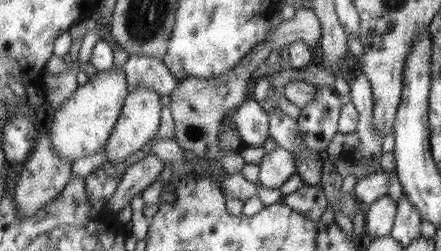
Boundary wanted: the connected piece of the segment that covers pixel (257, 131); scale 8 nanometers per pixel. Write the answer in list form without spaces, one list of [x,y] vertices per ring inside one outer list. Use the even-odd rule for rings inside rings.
[[[253,97],[233,111],[239,138],[243,146],[264,147],[264,140],[271,136],[269,114]]]

